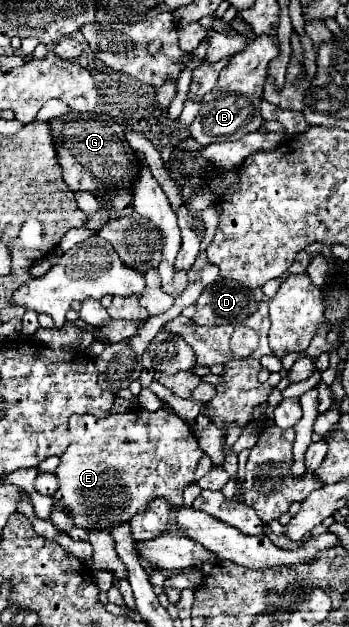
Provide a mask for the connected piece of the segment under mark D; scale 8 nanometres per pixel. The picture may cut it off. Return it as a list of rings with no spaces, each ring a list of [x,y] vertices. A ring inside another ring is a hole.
[[[217,278],[213,284],[207,286],[207,290],[197,300],[195,316],[191,318],[197,326],[221,326],[221,324],[241,324],[245,318],[249,318],[257,310],[255,296],[249,288],[243,288],[237,280],[229,278]]]

